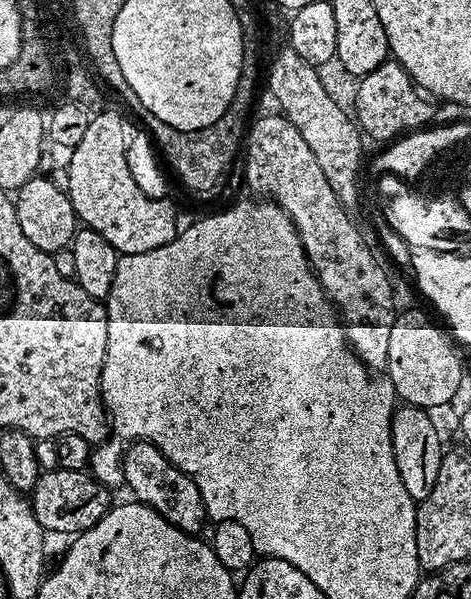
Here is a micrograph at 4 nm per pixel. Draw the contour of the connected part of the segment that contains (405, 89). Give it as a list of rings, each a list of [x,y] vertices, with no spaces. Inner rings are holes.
[[[386,59],[380,66],[376,66],[376,70],[372,70],[372,74],[361,76],[357,84],[352,116],[359,129],[369,139],[371,136],[374,140],[393,142],[407,133],[425,129],[431,123],[429,120],[434,116],[435,101],[423,95],[413,78],[399,66],[397,60]]]

